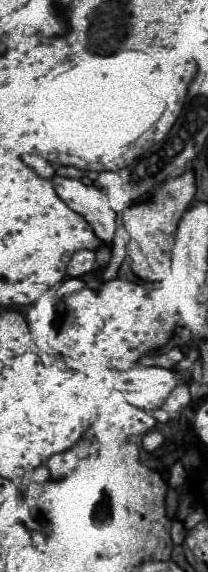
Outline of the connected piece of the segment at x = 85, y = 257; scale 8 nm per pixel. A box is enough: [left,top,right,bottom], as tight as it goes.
[67,251,95,277]

